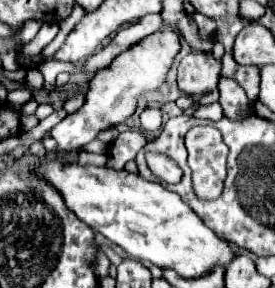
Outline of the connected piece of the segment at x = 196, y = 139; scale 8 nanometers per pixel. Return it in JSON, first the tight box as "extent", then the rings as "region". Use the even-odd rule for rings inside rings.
{"extent":[186,127,228,199],"region":[[[192,127],[186,133],[186,149],[188,149],[188,167],[192,169],[192,185],[200,199],[216,199],[224,189],[226,179],[226,157],[228,147],[222,141],[222,135],[216,127]]]}

